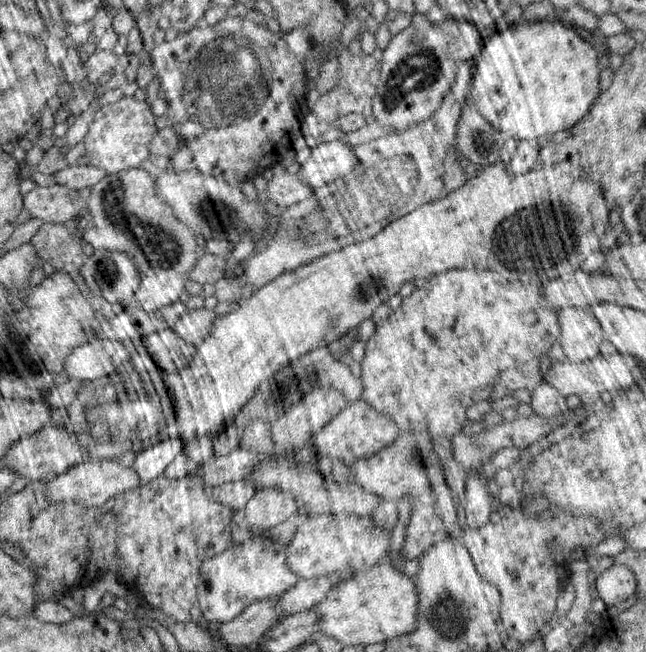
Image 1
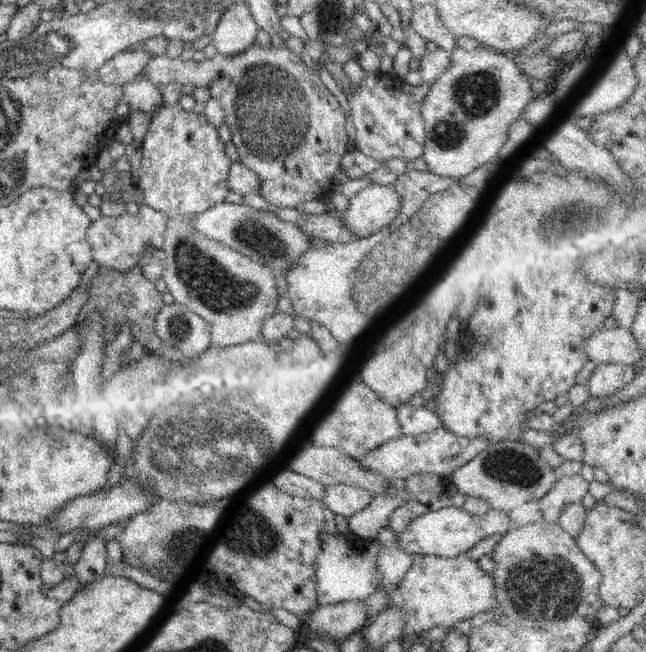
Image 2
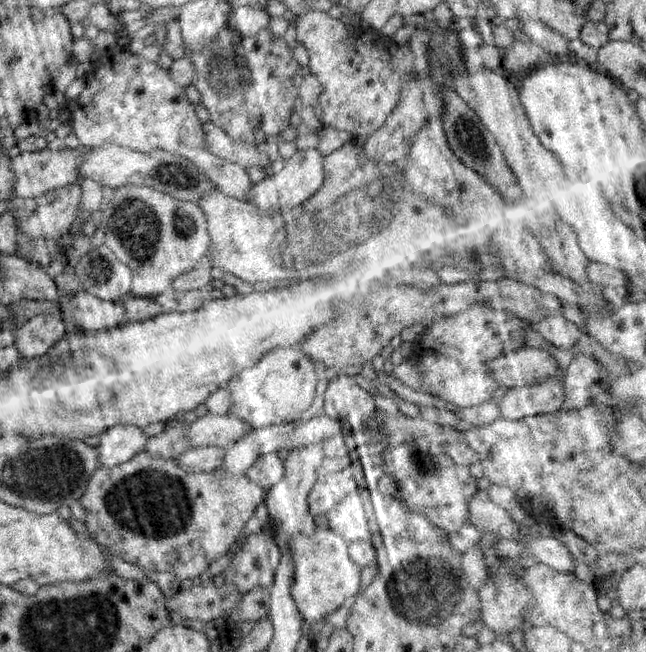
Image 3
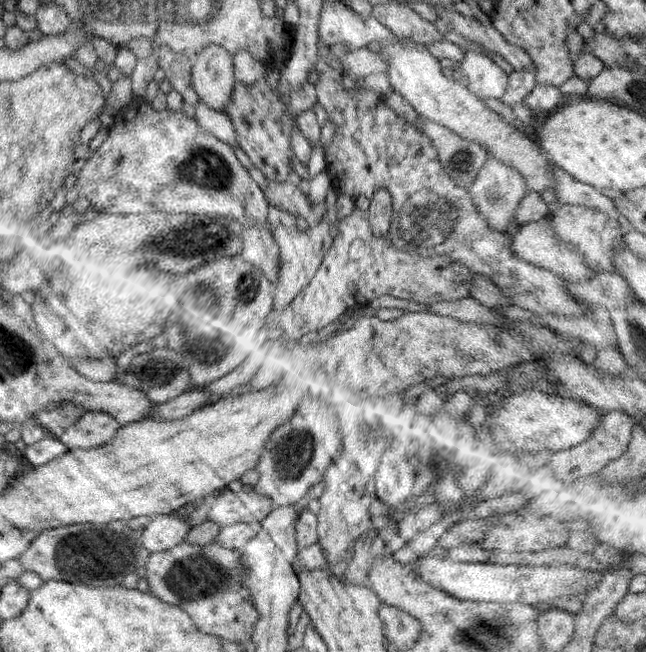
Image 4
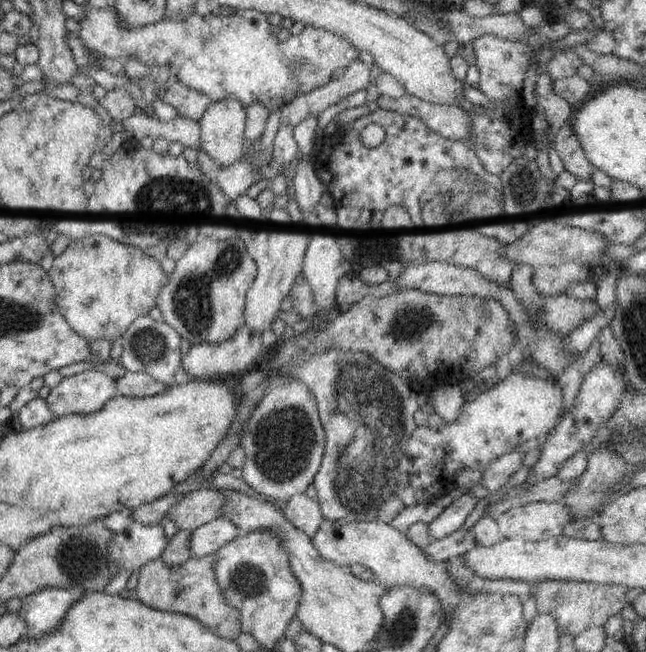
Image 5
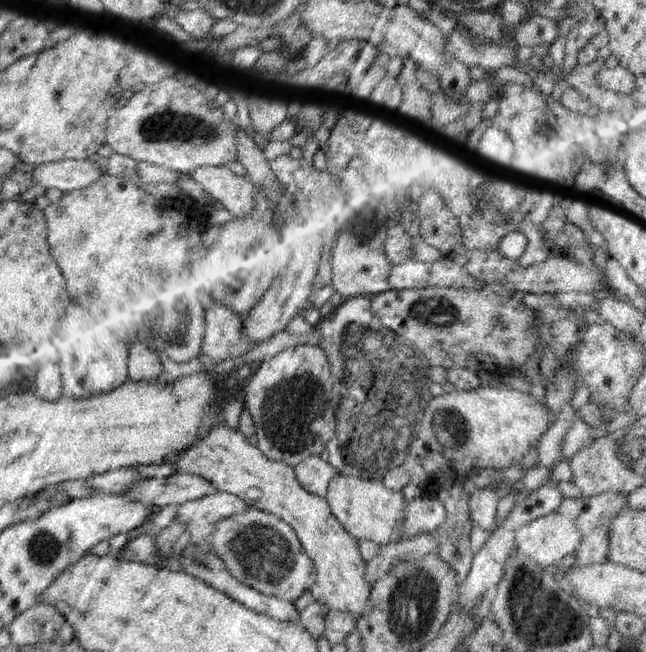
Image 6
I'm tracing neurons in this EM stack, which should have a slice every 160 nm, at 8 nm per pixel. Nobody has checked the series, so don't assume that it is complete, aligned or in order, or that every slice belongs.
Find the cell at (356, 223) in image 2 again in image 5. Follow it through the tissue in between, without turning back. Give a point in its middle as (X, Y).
(278, 243)

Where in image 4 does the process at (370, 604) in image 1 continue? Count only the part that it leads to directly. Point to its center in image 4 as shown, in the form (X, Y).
(348, 621)

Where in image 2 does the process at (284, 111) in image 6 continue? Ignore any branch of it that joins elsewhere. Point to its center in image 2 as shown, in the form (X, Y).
(237, 29)

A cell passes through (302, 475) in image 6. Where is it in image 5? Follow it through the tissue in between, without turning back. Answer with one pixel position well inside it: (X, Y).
(305, 514)

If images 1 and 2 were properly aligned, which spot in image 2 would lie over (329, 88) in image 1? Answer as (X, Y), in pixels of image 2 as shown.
(373, 122)

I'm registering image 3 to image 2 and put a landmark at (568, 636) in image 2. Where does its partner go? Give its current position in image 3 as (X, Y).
(441, 650)

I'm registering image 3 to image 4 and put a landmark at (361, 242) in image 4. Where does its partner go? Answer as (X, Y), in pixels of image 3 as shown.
(347, 196)

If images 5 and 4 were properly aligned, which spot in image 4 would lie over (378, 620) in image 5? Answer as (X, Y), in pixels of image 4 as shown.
(363, 625)

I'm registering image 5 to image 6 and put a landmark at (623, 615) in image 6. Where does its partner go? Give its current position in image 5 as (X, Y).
(632, 581)

